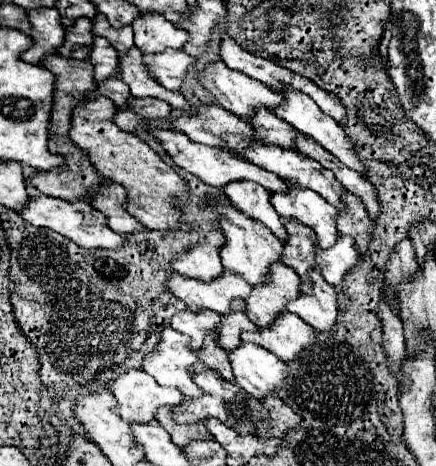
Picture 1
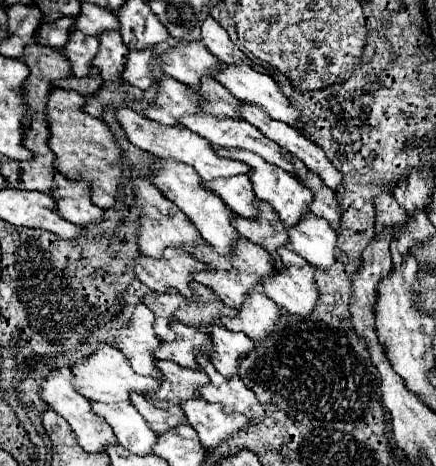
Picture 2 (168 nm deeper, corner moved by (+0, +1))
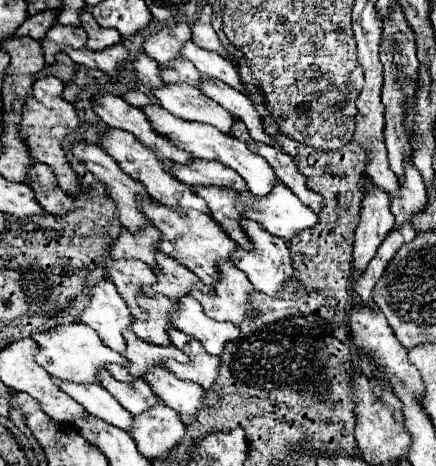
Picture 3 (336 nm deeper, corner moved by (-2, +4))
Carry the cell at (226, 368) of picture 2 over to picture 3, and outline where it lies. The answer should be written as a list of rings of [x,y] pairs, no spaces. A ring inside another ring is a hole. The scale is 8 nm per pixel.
[[[191,294],[177,300],[177,310],[169,314],[169,320],[177,330],[195,336],[213,356],[221,356],[225,344],[239,336],[237,326],[205,316],[201,304]]]

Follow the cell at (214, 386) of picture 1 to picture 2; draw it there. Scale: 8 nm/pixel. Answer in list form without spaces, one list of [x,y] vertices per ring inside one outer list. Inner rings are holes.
[[[157,361],[157,367],[163,371],[165,379],[159,381],[161,389],[153,393],[145,393],[147,399],[165,399],[169,403],[183,403],[183,399],[195,399],[199,397],[201,385],[209,383],[209,377],[205,371],[193,371],[179,367],[171,361]]]

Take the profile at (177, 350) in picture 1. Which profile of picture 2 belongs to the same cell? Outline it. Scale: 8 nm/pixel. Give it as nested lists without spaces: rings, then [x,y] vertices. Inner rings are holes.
[[[137,303],[129,327],[117,333],[115,345],[139,375],[163,379],[163,373],[155,365],[157,359],[153,355],[153,351],[159,349],[163,341],[155,333],[153,323],[155,323],[155,315],[151,313],[151,309],[147,309],[143,303]]]

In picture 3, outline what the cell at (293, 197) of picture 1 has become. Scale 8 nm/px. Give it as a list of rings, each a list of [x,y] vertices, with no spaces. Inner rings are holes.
[[[147,104],[143,108],[143,112],[149,118],[149,122],[153,124],[153,130],[157,130],[157,134],[165,136],[169,142],[177,144],[177,148],[181,148],[181,150],[185,150],[185,152],[189,152],[193,156],[199,156],[203,160],[217,160],[217,162],[229,166],[231,170],[235,170],[245,180],[247,190],[253,192],[255,196],[269,194],[269,190],[277,182],[277,176],[275,176],[273,168],[269,168],[269,164],[261,156],[253,154],[241,140],[235,140],[233,136],[223,134],[213,126],[199,124],[199,122],[185,122],[185,120],[181,120],[177,116],[171,116],[171,112],[165,112],[165,108],[161,108],[159,104],[153,104],[153,106]]]

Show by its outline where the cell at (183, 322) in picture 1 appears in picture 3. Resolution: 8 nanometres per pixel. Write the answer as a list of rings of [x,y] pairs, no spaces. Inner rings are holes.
[[[105,258],[103,268],[109,272],[109,278],[115,284],[117,292],[129,304],[133,316],[147,320],[147,314],[141,312],[141,308],[135,302],[135,296],[141,294],[143,286],[151,286],[155,282],[153,270],[141,260],[113,260],[113,258]]]

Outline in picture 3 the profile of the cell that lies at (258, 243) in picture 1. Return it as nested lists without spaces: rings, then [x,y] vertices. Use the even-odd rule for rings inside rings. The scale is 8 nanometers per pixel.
[[[109,128],[109,130],[105,130],[105,134],[99,138],[99,146],[121,166],[121,170],[123,170],[127,176],[139,180],[139,182],[145,186],[145,190],[149,192],[149,196],[151,196],[153,200],[159,200],[161,204],[167,204],[167,206],[181,206],[181,208],[195,208],[195,210],[199,210],[199,212],[209,212],[205,200],[199,198],[199,196],[195,196],[195,194],[189,190],[189,186],[185,186],[183,182],[175,180],[175,178],[165,170],[165,162],[163,162],[153,150],[145,148],[139,140],[135,140],[133,134],[125,132],[125,130]]]

